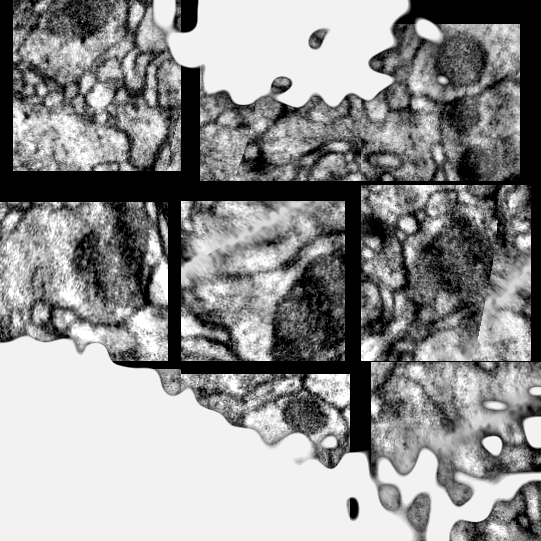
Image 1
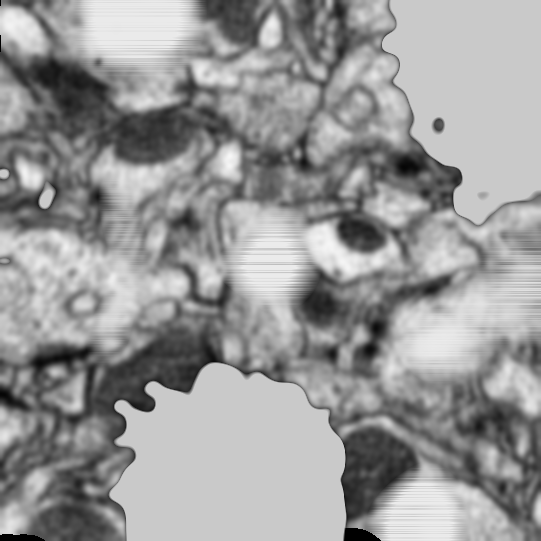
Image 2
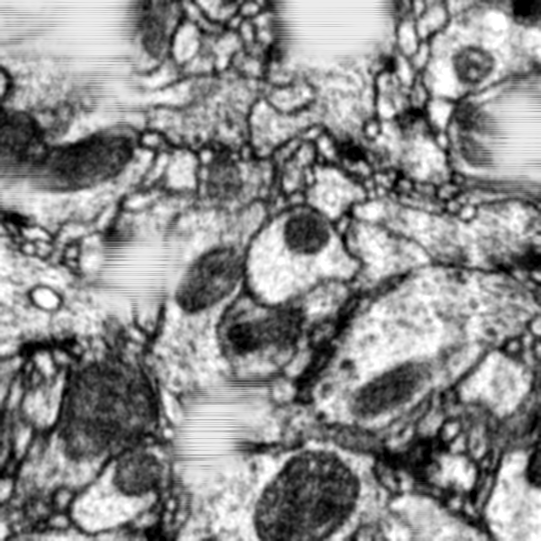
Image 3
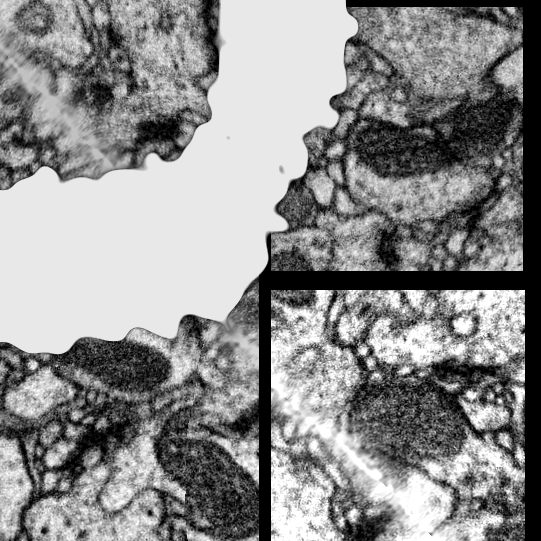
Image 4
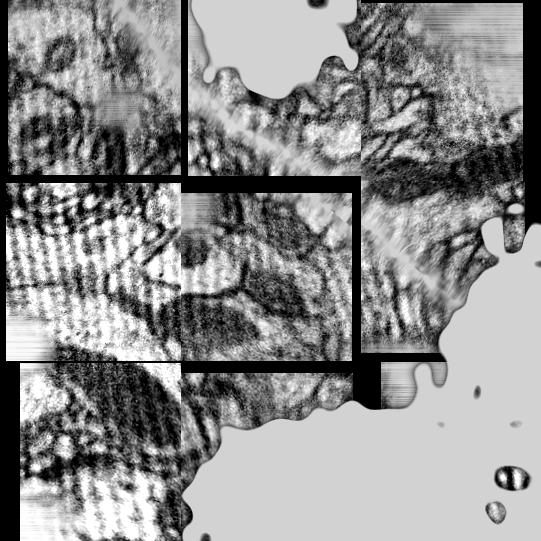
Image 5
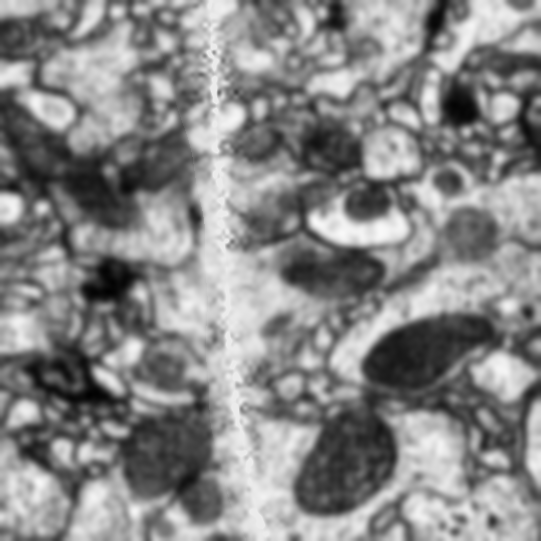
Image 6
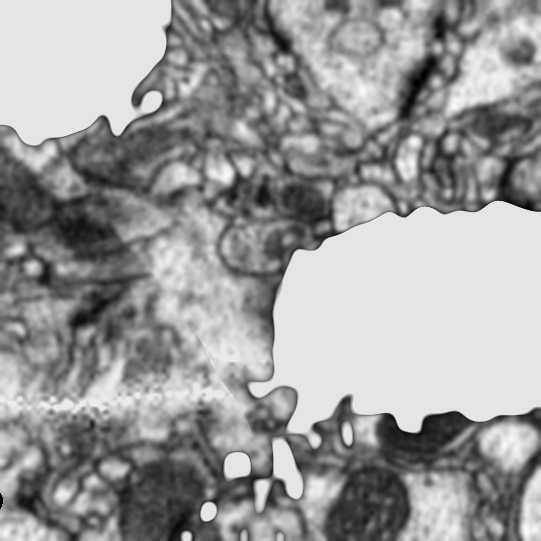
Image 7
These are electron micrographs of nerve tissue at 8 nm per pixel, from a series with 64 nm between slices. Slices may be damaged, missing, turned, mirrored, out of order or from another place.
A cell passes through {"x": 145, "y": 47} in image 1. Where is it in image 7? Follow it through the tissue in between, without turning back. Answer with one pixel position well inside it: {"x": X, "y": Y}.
{"x": 220, "y": 170}

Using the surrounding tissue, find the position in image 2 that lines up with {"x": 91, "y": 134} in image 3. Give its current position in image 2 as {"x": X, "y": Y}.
{"x": 167, "y": 105}

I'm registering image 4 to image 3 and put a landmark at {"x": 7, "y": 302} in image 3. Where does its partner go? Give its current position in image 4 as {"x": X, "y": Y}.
{"x": 503, "y": 327}

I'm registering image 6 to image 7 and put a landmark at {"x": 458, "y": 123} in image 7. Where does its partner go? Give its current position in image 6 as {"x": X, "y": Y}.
{"x": 471, "y": 59}

